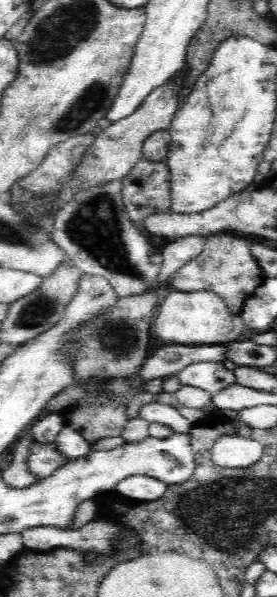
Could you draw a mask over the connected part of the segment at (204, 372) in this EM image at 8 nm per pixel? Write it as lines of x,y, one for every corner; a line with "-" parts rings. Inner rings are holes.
219,361
195,362
178,372
178,379
187,386
206,390
212,396
235,384
235,373

